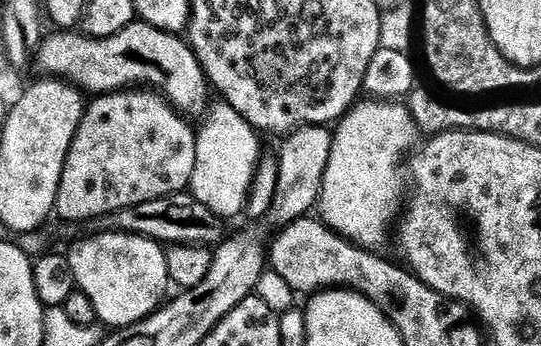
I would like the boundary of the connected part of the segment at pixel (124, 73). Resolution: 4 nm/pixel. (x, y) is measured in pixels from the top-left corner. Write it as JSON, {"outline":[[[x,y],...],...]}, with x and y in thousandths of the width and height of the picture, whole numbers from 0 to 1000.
{"outline":[[[261,52],[244,75],[229,75],[229,87],[207,110],[179,116],[144,87],[107,87],[98,98],[102,104],[87,101],[79,113],[67,165],[68,194],[78,194],[87,223],[120,225],[177,272],[268,249],[305,277],[327,324],[359,353],[372,350],[392,309],[392,257],[381,205],[335,101],[296,87]]]}

